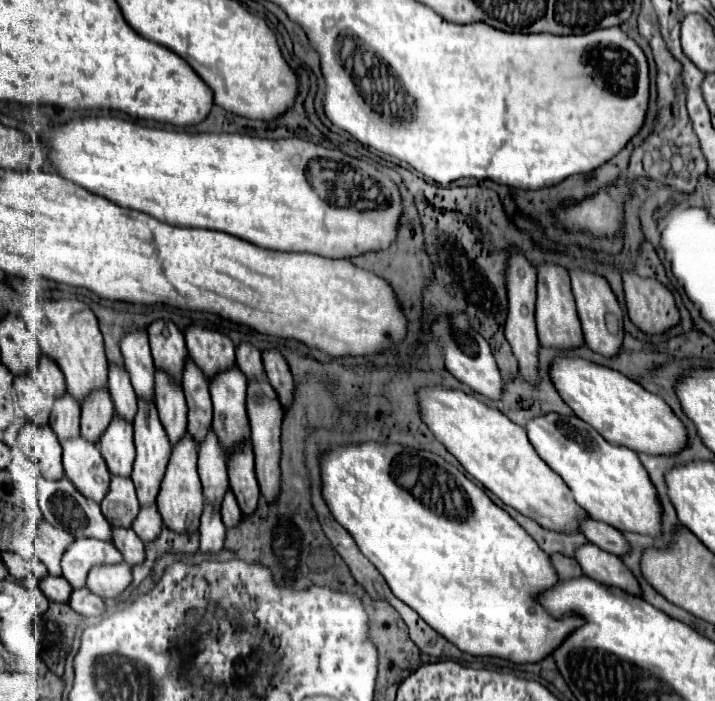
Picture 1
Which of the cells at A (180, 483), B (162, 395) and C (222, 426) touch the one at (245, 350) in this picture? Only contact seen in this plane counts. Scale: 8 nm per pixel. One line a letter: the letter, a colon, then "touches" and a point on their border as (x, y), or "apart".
A: apart
B: apart
C: touches (242, 371)

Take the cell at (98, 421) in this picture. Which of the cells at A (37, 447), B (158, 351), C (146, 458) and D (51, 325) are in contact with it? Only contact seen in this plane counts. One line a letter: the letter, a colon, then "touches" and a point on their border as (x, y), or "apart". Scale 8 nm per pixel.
A: apart
B: apart
C: apart
D: touches (91, 390)

